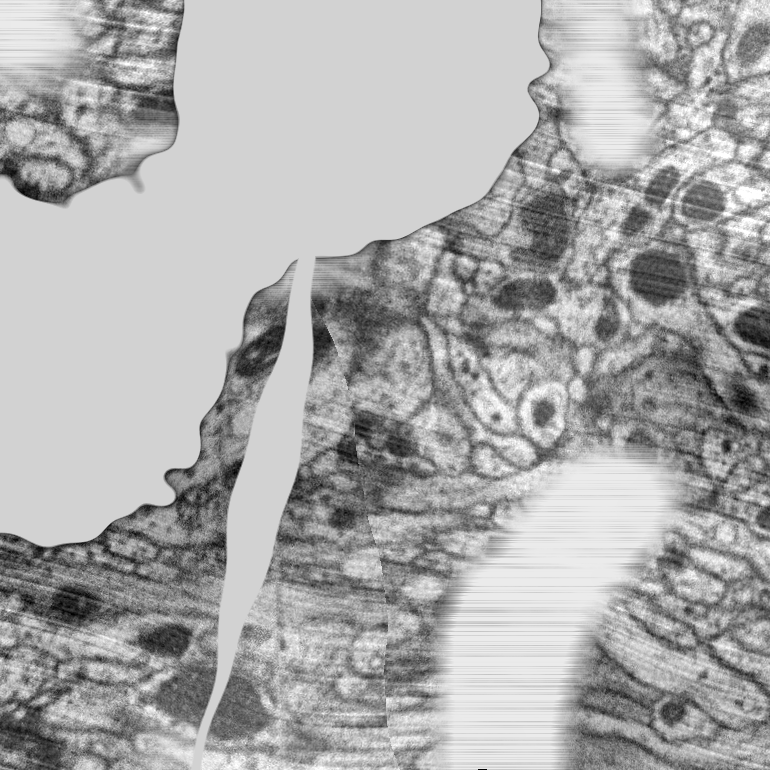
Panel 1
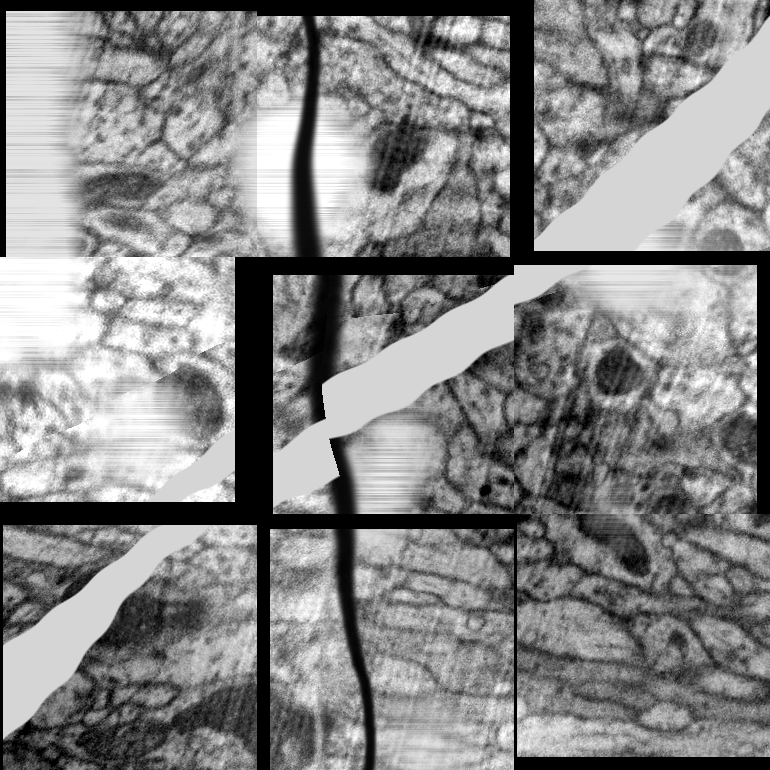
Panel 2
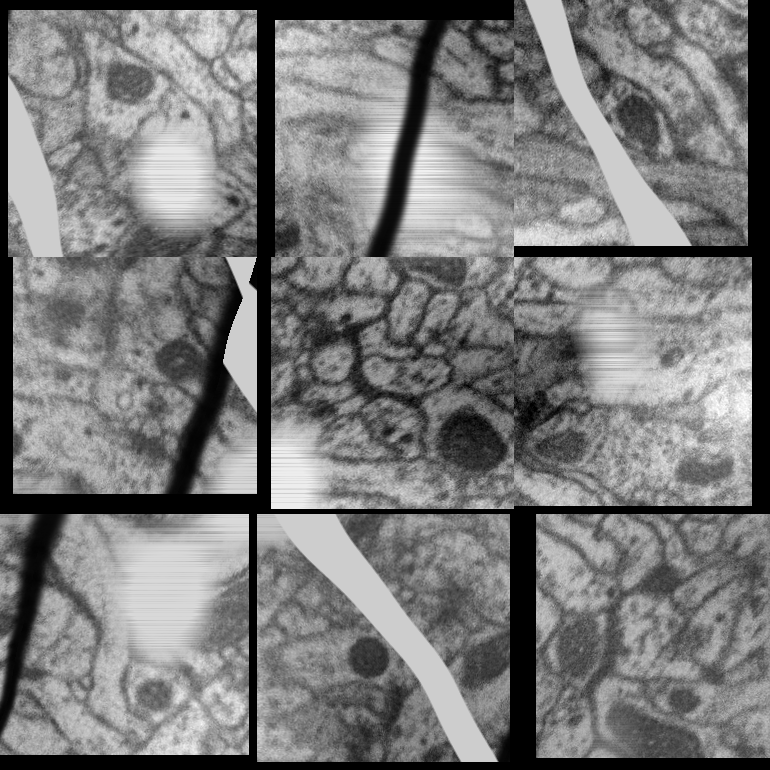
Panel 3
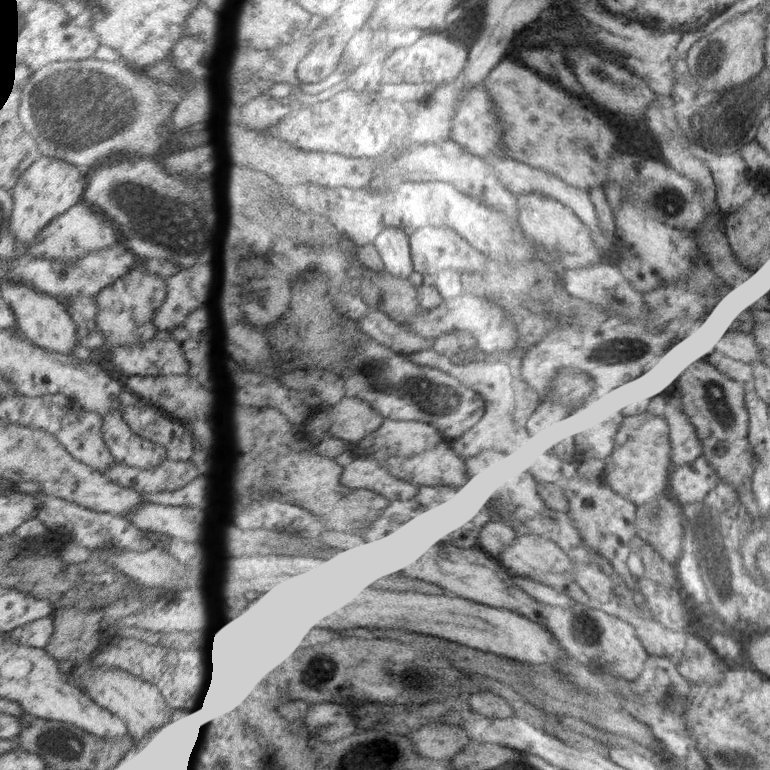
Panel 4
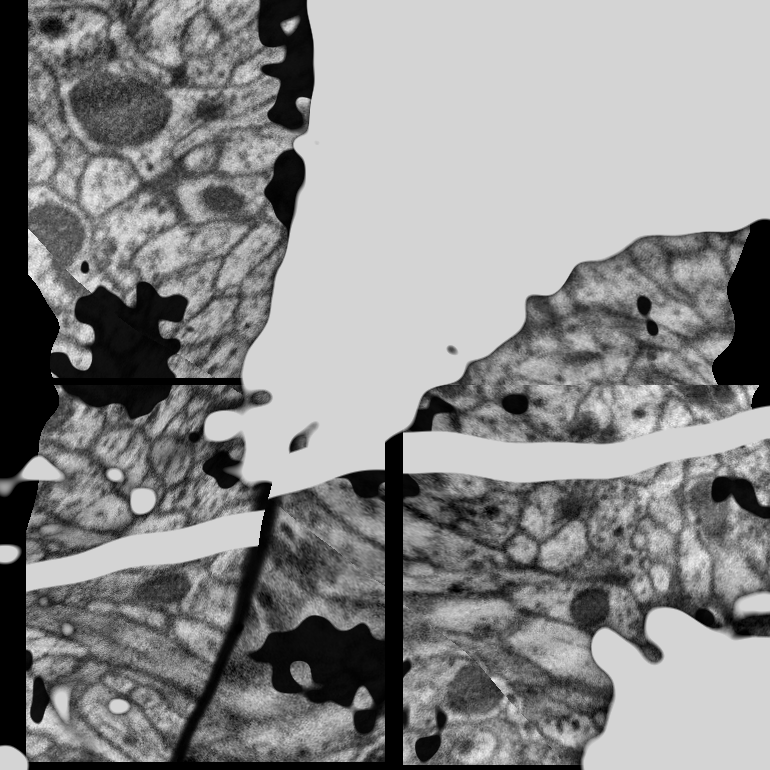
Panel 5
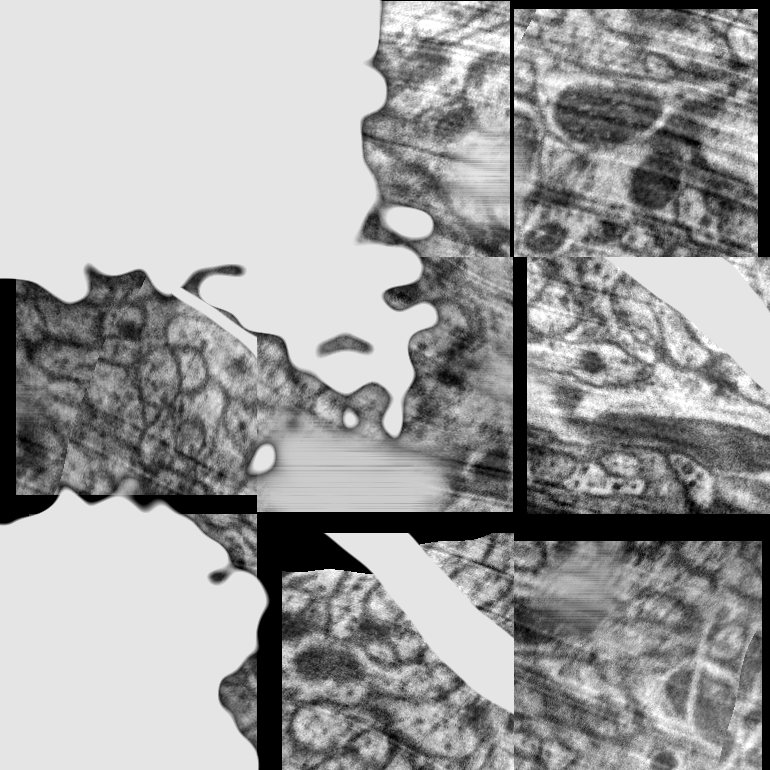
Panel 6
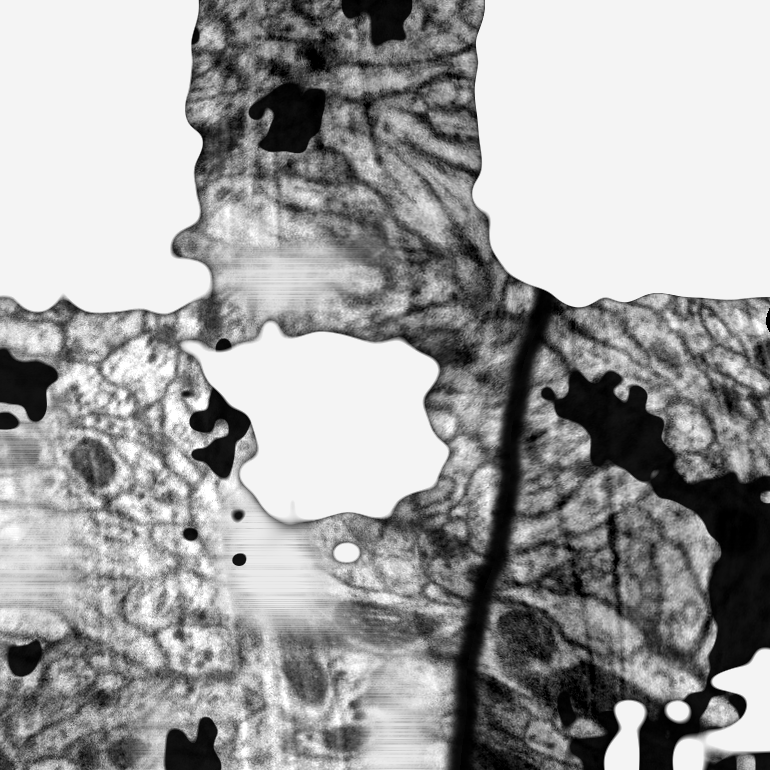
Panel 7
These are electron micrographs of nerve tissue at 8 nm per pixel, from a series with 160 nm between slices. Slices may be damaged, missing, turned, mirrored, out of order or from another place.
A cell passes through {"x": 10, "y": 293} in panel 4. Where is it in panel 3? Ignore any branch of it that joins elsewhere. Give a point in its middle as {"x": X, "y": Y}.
{"x": 333, "y": 360}

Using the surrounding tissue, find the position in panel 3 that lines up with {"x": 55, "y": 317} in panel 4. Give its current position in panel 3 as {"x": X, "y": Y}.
{"x": 333, "y": 339}

